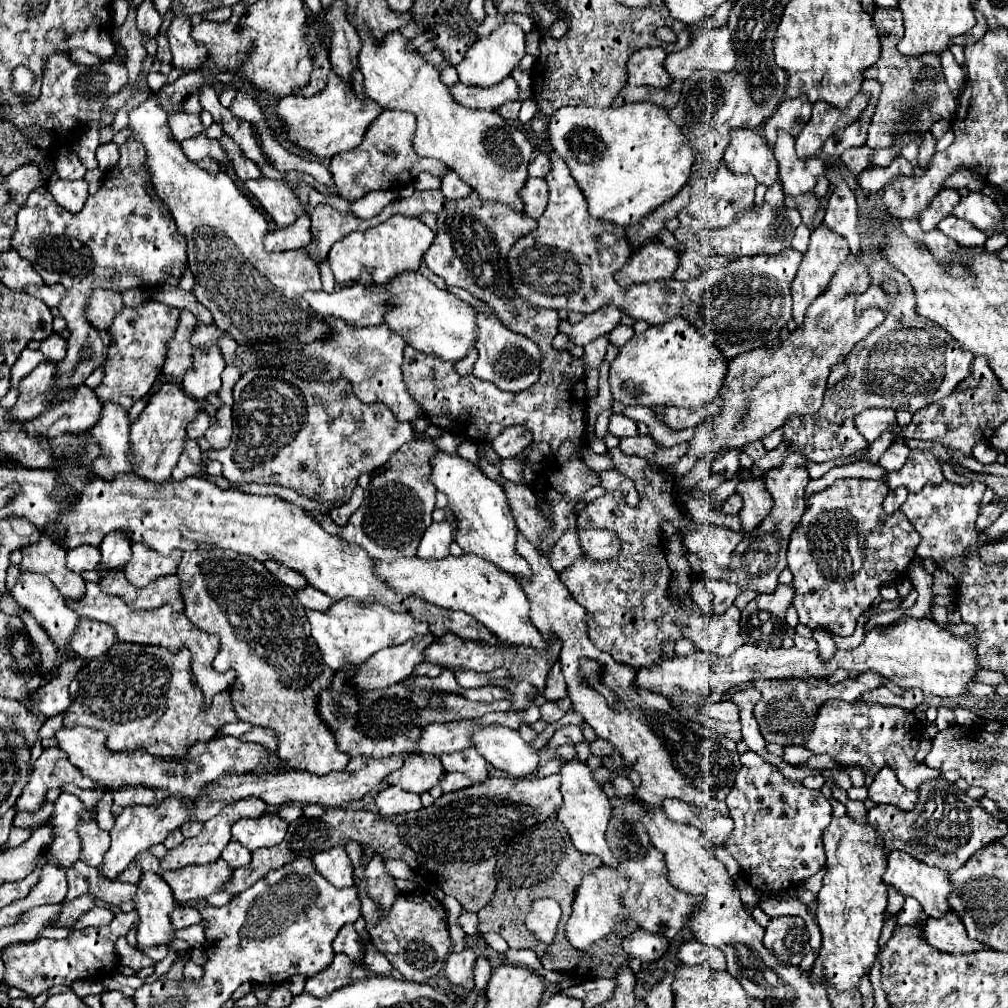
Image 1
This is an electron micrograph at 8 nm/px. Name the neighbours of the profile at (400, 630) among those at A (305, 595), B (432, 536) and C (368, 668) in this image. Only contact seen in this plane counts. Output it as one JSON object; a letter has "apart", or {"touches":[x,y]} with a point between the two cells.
{"A":{"touches":[319,610]},"B":"apart","C":{"touches":[395,645]}}

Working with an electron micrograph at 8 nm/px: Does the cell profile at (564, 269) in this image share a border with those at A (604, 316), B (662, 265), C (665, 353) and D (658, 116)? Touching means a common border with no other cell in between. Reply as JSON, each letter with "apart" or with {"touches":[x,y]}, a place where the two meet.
{"A":{"touches":[605,306]},"B":{"touches":[620,269]},"C":{"touches":[682,318]},"D":{"touches":[582,192]}}

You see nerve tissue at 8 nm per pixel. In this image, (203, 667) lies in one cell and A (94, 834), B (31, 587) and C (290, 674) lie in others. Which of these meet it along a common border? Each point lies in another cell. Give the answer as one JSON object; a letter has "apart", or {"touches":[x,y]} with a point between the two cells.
{"A":"apart","B":{"touches":[71,608]},"C":{"touches":[218,651]}}

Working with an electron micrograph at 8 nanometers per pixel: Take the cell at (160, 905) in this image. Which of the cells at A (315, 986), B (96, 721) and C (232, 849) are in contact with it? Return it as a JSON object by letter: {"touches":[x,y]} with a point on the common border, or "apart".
{"A":"apart","B":"apart","C":"apart"}

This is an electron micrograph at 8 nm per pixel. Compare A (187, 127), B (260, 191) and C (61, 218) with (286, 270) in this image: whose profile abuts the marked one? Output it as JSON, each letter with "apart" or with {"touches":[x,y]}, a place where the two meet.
{"A":{"touches":[170,130]},"B":{"touches":[243,190]},"C":{"touches":[175,224]}}

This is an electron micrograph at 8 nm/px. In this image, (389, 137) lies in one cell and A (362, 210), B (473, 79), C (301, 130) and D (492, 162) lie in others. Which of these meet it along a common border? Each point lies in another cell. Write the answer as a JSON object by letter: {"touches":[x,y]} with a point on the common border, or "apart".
{"A":{"touches":[372,191]},"B":"apart","C":{"touches":[362,137]},"D":{"touches":[412,137]}}

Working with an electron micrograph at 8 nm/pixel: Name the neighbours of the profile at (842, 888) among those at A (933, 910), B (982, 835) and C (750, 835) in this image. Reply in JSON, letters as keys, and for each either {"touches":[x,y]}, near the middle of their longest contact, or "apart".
{"A":{"touches":[884,872]},"B":{"touches":[879,833]},"C":{"touches":[823,842]}}

